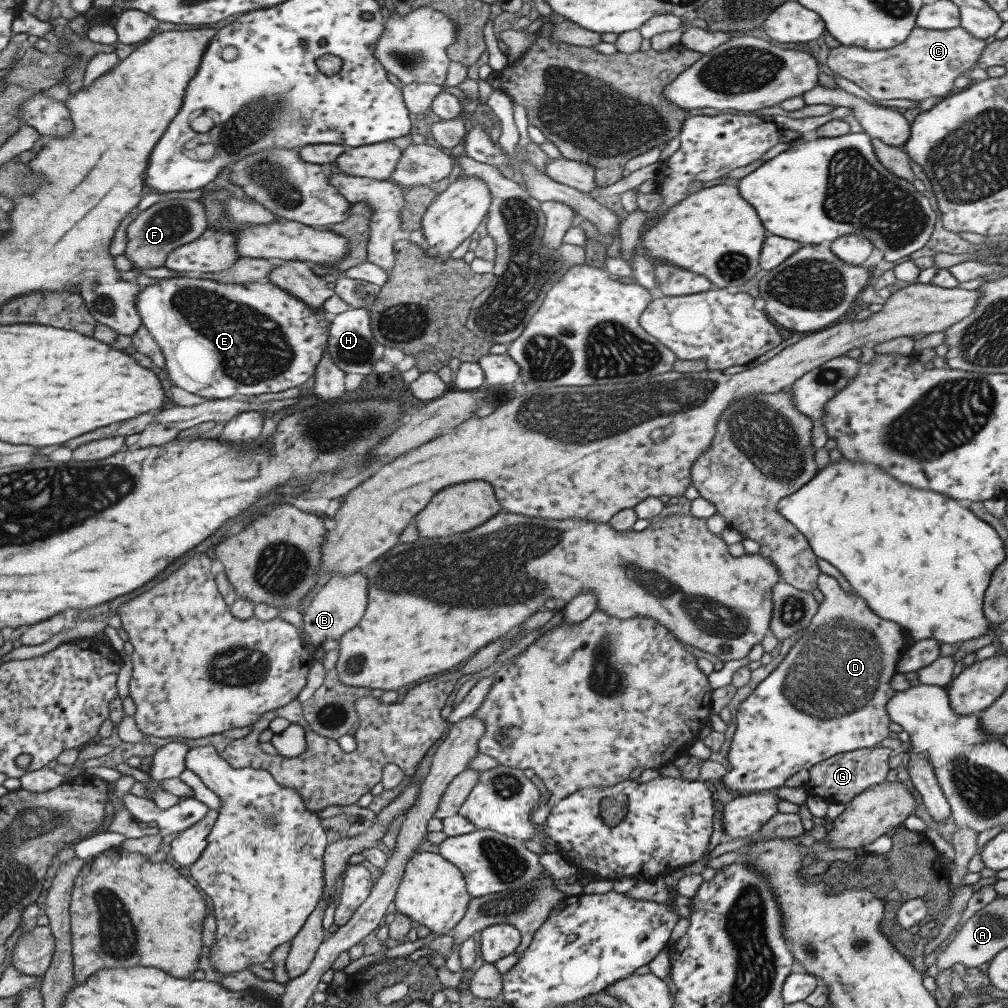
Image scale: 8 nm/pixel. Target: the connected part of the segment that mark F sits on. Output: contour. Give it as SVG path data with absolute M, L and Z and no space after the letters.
M160 199L145 211L136 212L135 218L126 228L127 244L123 254L133 267L159 268L163 266L167 253L193 242L207 226L204 204L191 199Z

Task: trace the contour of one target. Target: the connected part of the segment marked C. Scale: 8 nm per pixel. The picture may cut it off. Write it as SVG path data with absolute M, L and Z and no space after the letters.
M916 26L901 44L887 50L867 50L860 46L843 45L831 48L826 57L826 64L835 75L855 83L877 101L893 100L893 98L920 101L928 96L950 94L954 88L955 78L972 70L985 47L983 40L971 36L960 26L949 30L927 30Z

